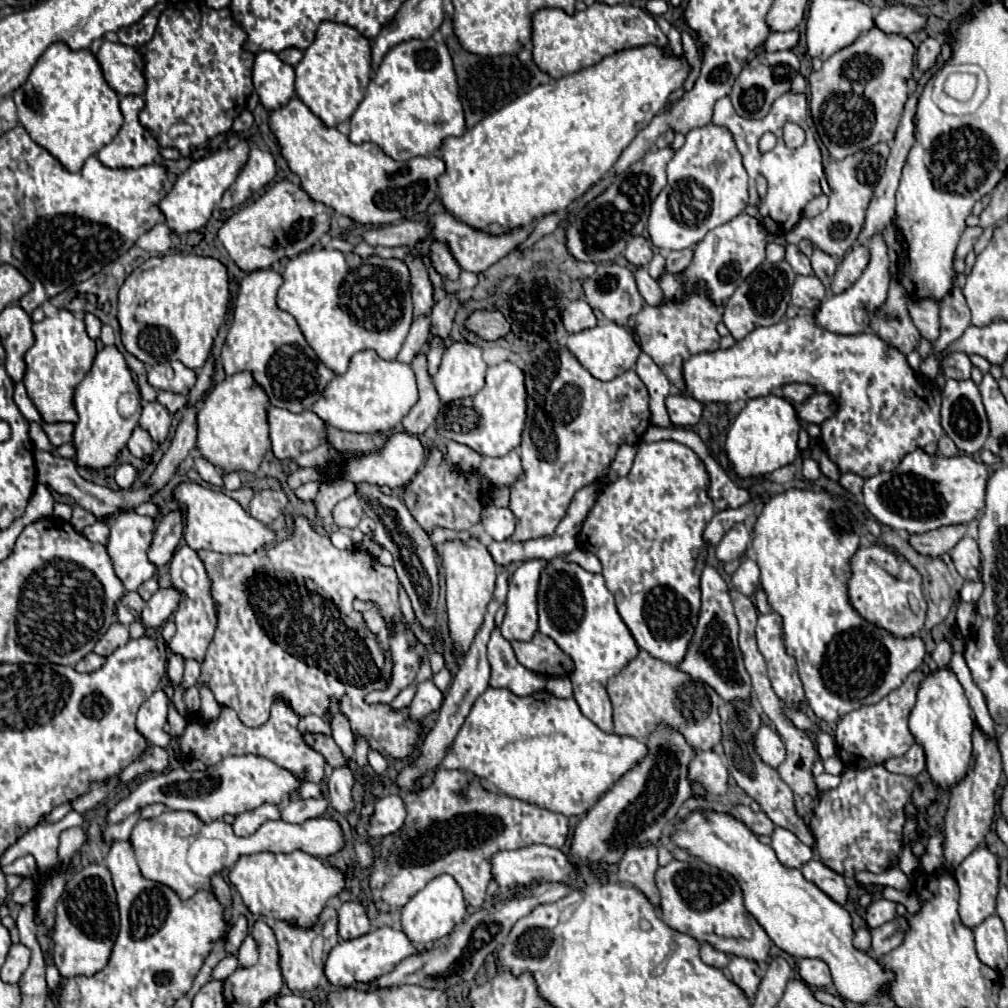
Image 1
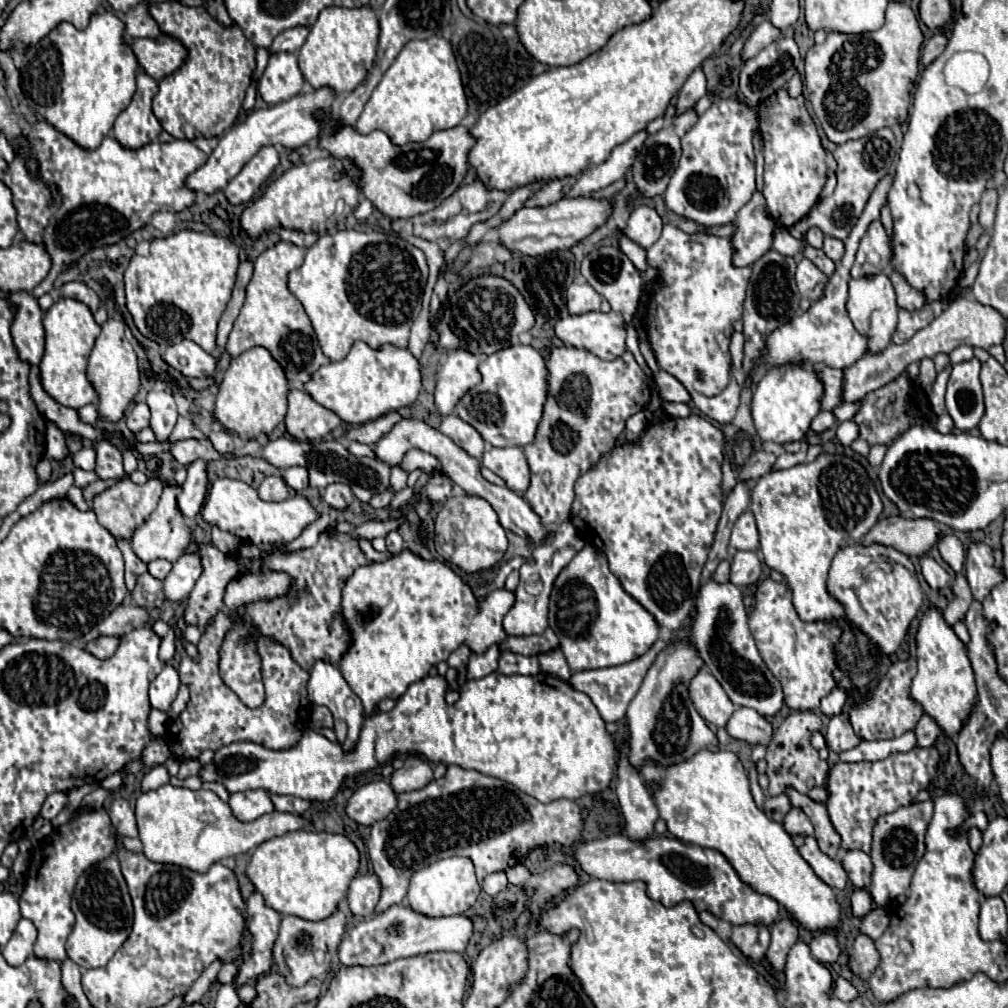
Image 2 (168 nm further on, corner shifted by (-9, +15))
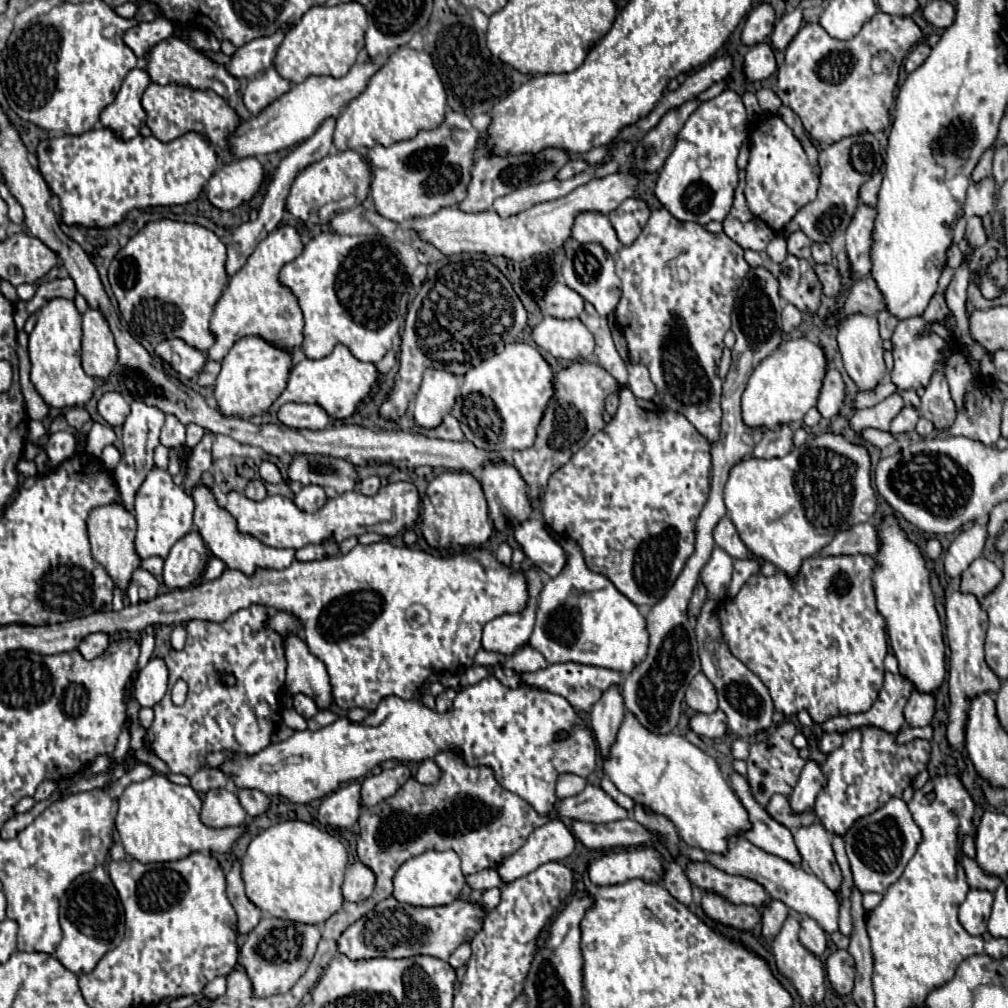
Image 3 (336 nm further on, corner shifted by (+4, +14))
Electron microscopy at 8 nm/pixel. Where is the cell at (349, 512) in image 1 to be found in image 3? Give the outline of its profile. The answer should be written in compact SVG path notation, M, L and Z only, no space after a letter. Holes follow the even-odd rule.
M303 486L295 496L293 496L293 504L299 510L305 512L313 512L319 510L323 504L327 502L327 494L321 486Z

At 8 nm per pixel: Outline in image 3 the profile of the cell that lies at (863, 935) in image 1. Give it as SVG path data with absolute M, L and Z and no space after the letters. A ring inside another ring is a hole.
M837 950L827 958L827 976L837 996L849 996L853 992L855 962L847 950Z

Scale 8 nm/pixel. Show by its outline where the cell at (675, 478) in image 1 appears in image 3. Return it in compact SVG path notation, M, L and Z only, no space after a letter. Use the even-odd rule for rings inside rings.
M623 386L621 388L619 408L613 414L613 418L605 424L605 428L601 432L597 432L577 454L573 454L573 458L565 466L561 466L557 472L551 474L551 478L547 482L547 488L545 488L543 496L541 496L539 510L541 510L541 516L543 516L545 524L551 530L555 530L557 534L565 534L565 536L573 538L581 546L583 558L585 558L585 564L589 566L589 570L609 578L615 584L615 588L621 594L625 594L633 604L637 604L637 606L641 606L641 604L653 606L655 602L659 602L665 596L669 586L675 582L677 574L683 570L687 558L693 554L695 522L697 522L697 518L701 514L703 504L707 502L707 496L709 496L709 472L711 472L711 444L689 424L689 420L685 416L677 414L677 412L671 412L671 410L651 412L651 410L639 408L637 402L635 402L633 392L627 386Z

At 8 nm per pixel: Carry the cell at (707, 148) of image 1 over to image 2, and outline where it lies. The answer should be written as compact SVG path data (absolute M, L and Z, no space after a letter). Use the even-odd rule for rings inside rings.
M736 99L714 101L712 107L698 117L698 123L682 137L682 157L676 173L672 175L664 201L670 213L680 215L700 225L726 225L732 223L736 213L750 201L756 191L756 169L754 169L753 137L756 131L756 113Z

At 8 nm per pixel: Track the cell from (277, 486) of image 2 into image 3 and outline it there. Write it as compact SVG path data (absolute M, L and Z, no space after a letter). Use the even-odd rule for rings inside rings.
M251 480L247 490L245 490L245 496L251 498L251 500L265 500L267 498L267 490L265 490L265 484L261 480Z

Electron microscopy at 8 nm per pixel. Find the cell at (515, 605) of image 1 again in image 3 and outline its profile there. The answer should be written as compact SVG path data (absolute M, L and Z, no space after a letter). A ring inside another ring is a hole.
M535 568L525 570L525 574L527 574L527 582L529 582L529 596L531 596L527 608L519 614L503 614L503 616L497 616L495 620L491 620L483 628L483 640L481 640L483 650L513 656L529 642L533 624L535 624L537 596L539 596L543 584L541 584L541 578Z

